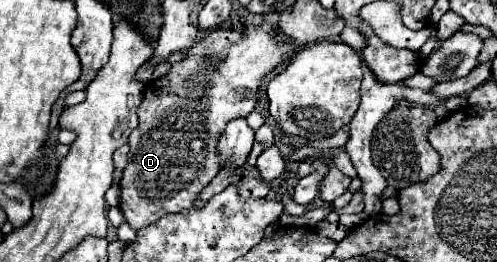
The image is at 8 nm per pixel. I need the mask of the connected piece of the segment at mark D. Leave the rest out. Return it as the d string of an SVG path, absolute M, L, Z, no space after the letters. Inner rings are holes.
M273 23L249 25L245 31L215 29L189 47L185 51L185 59L173 63L165 77L153 79L145 85L143 101L137 107L139 127L129 135L129 167L123 171L119 181L119 209L135 231L155 223L167 213L179 213L193 207L201 189L205 189L219 173L217 141L225 131L225 125L235 117L247 117L255 109L263 77L273 73L281 63L291 61L297 51L299 49L293 41Z

